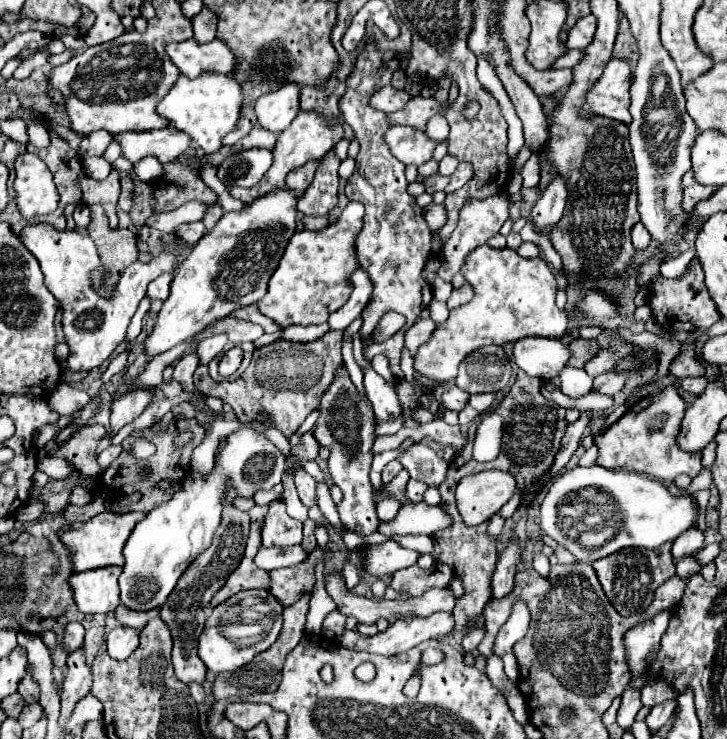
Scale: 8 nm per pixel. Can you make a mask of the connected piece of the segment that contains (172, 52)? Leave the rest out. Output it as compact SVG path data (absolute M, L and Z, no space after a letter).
M193 38L173 42L167 46L167 56L181 70L181 74L189 78L197 78L201 72L207 70L229 74L237 66L229 46L225 46L225 42L221 42L219 38L215 38L209 44L193 42Z

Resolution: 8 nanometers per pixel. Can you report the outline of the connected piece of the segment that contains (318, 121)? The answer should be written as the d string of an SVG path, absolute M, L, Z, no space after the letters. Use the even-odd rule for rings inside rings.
M299 110L297 118L289 124L289 128L279 134L277 144L273 148L273 164L267 170L267 174L263 176L263 180L253 188L233 188L231 196L239 198L241 202L251 202L277 186L285 186L285 176L289 170L299 168L309 160L323 158L323 154L327 154L327 150L331 150L341 138L343 138L343 120L341 118L319 118L319 114L315 114L315 110Z

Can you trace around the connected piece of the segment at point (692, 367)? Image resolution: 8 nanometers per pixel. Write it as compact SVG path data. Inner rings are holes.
M687 338L683 342L682 350L669 366L669 374L677 378L689 378L689 376L703 376L705 364L699 362L695 352L695 338Z

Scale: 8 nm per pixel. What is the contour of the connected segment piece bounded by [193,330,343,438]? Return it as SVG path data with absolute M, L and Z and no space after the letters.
M331 330L311 344L289 344L285 350L273 352L273 344L255 348L247 370L231 382L215 382L207 366L197 366L193 380L195 388L205 396L217 396L227 402L239 420L249 422L255 418L271 418L271 424L289 438L303 424L303 420L319 406L321 396L335 378L335 370L343 364L341 358L343 332Z

